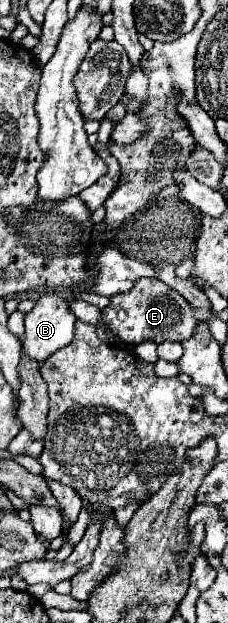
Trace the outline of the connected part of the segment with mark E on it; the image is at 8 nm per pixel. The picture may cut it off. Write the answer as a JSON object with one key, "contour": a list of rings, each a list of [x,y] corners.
{"contour":[[[139,279],[133,287],[133,291],[111,297],[109,307],[101,311],[103,323],[121,337],[123,343],[137,345],[143,341],[183,341],[193,335],[193,329],[197,325],[193,307],[171,287],[167,287],[159,279]]]}

